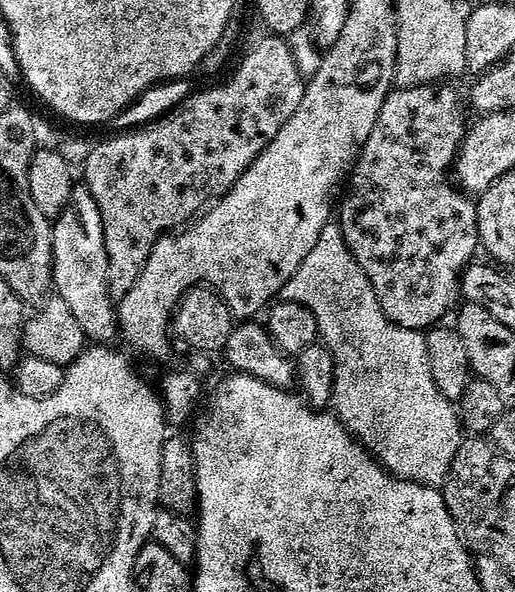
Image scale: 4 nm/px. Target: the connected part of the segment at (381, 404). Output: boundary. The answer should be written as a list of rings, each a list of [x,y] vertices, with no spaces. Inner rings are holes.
[[[340,224],[327,225],[308,259],[283,287],[280,297],[283,302],[303,305],[316,315],[321,340],[336,363],[332,409],[338,420],[387,473],[393,473],[403,481],[416,481],[419,485],[441,486],[451,474],[454,456],[464,440],[459,414],[436,387],[427,334],[388,316],[373,281],[350,252]]]

